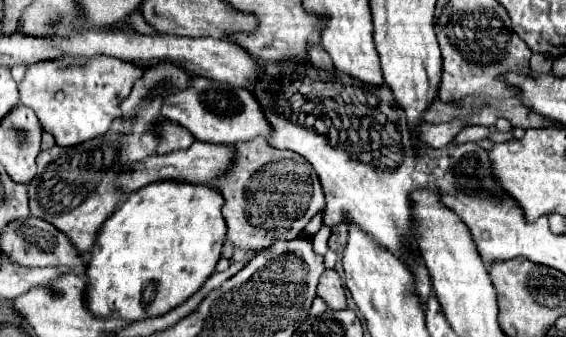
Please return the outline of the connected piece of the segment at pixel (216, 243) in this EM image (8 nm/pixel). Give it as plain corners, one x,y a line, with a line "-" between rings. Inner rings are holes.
159,181
155,185
145,185
145,189
137,189
135,193
131,193
127,197
127,201
115,211
115,215
111,215
103,223
103,227
101,227
101,231
97,235
97,241
93,245
91,259
89,259
89,265
87,265
87,277
89,277
87,307
89,307
89,311
93,315
97,315
97,317
115,317
117,315
117,317
121,317
125,321
143,321
145,317
163,315
163,313
171,311
173,307
185,303
211,277
211,273
215,271
217,261
221,259
221,249
223,249
225,235
227,235
227,225
225,225
225,219
223,219
223,213
221,213
223,205
225,205
223,195
215,187
209,187
209,185
187,185
183,181

